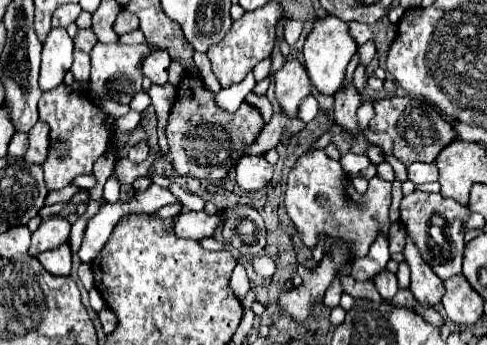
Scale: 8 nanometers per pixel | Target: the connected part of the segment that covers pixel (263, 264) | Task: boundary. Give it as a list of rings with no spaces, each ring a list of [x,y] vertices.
[[[264,255],[253,259],[253,268],[258,275],[271,278],[275,273],[276,265],[270,257]]]

